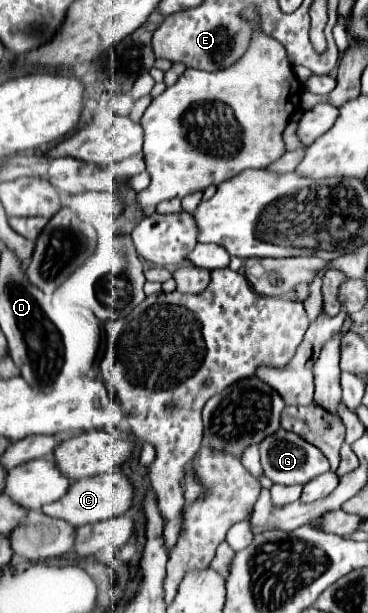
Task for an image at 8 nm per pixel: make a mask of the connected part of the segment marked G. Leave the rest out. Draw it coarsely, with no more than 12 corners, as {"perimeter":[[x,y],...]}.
{"perimeter":[[294,432],[260,442],[264,476],[306,484],[330,470],[324,454]]}

